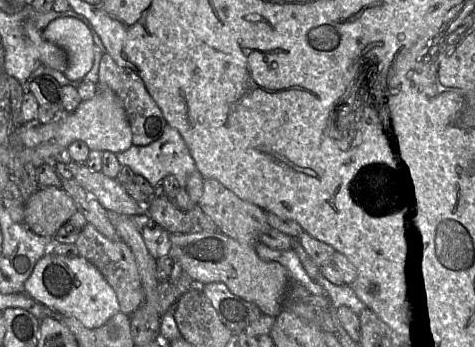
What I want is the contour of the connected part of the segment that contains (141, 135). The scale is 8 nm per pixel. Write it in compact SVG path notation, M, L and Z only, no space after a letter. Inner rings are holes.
M107 52L103 53L100 60L98 76L98 88L99 86L109 87L122 101L131 127L133 145L146 146L158 140L167 126L167 121L148 92L142 78L133 70L119 66Z

